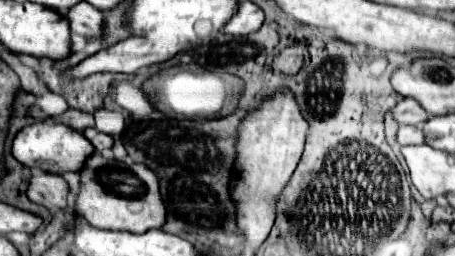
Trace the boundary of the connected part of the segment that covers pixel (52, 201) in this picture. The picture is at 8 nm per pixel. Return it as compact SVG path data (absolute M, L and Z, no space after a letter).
M36 173L26 189L28 199L44 207L66 207L68 193L68 183L60 175L52 173Z

